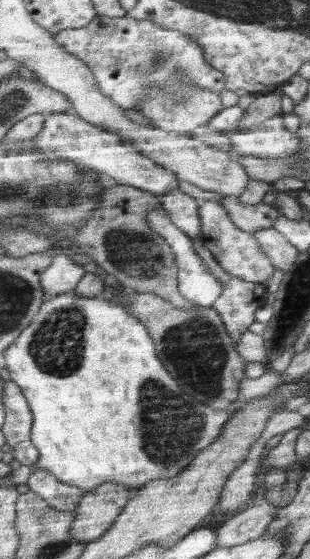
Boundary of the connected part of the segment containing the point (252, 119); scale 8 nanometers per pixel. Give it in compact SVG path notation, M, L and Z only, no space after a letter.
M283 84L277 87L268 87L263 91L263 95L257 97L253 104L249 105L246 117L238 124L237 131L254 128L261 123L268 121L269 118L282 112L282 90Z

